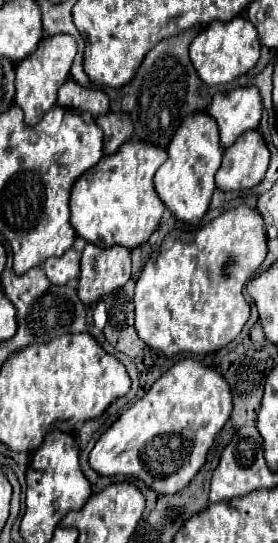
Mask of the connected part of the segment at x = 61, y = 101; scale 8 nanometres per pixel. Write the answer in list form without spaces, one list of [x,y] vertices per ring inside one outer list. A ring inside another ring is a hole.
[[[71,78],[61,86],[57,104],[67,106],[67,108],[85,110],[85,112],[91,112],[93,116],[101,116],[109,112],[109,96],[105,92],[83,88]]]

